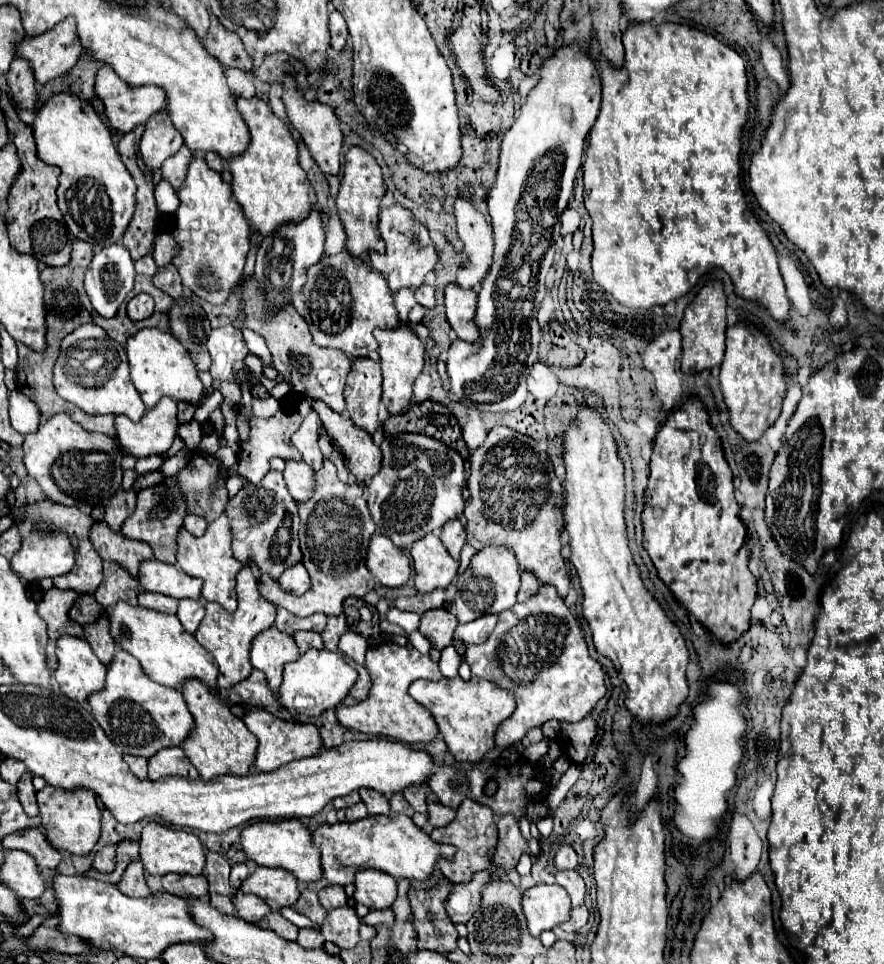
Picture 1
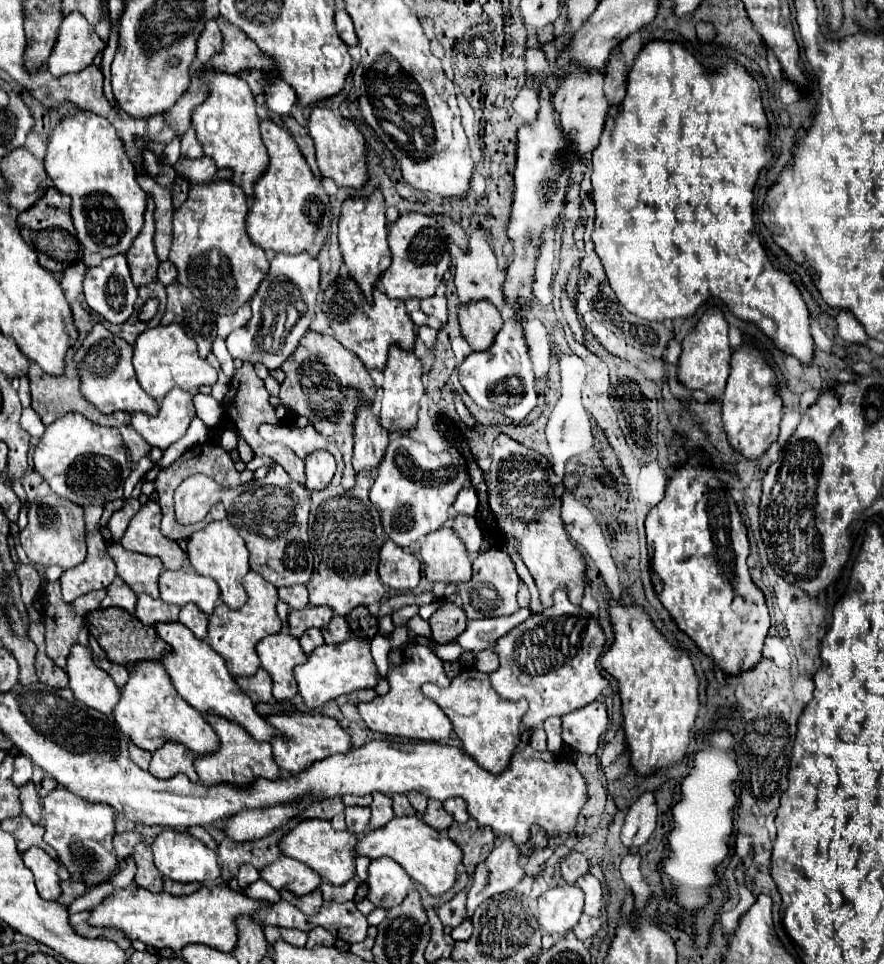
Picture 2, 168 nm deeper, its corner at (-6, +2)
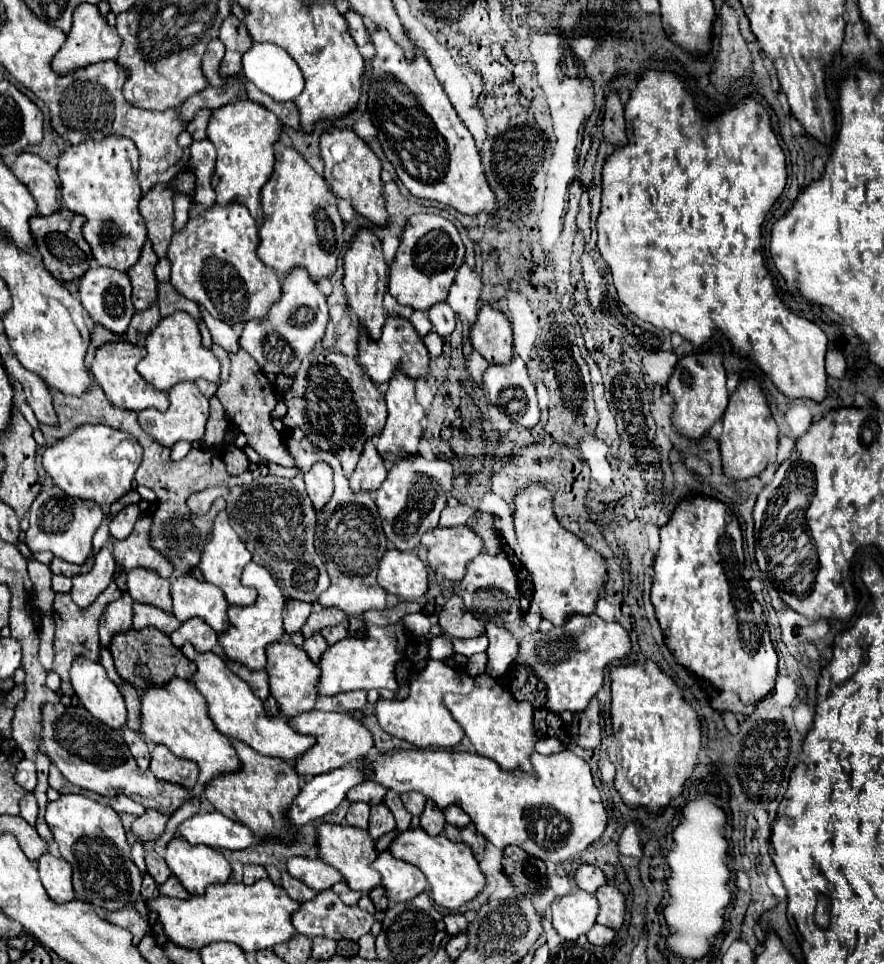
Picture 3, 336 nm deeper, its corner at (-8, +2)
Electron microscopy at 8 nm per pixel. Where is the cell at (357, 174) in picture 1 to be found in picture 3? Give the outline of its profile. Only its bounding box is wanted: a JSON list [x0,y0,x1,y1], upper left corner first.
[344,230,388,340]

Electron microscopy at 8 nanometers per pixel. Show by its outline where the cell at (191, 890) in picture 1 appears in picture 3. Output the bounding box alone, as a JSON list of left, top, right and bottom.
[160,876,190,900]

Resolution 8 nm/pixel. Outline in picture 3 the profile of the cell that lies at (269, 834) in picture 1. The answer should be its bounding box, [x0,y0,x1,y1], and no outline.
[318,822,382,894]

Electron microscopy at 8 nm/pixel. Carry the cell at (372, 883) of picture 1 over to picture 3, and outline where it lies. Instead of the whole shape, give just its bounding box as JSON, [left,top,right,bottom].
[372,850,428,902]

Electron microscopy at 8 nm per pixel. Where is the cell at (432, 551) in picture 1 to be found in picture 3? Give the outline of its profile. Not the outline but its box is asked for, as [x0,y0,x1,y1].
[428,526,484,580]

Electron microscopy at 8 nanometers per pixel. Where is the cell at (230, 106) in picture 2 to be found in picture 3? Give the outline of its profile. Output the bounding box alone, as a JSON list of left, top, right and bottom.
[208,100,280,224]

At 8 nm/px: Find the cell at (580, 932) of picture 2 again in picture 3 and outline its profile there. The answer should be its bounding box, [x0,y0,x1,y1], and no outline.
[586,924,614,946]

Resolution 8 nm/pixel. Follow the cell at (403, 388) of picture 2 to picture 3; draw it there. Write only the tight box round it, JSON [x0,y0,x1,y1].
[376,372,424,464]

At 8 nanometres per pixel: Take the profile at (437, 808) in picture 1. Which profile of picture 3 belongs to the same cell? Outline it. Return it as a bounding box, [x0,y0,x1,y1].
[420,800,444,834]

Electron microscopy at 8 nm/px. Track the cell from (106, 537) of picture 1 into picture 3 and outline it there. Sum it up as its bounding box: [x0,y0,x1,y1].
[128,570,172,612]

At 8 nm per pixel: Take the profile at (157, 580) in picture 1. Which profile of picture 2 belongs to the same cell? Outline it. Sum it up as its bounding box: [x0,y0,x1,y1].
[160,570,220,614]

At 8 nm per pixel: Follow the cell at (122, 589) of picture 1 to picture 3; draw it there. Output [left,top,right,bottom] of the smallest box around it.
[100,592,134,648]

